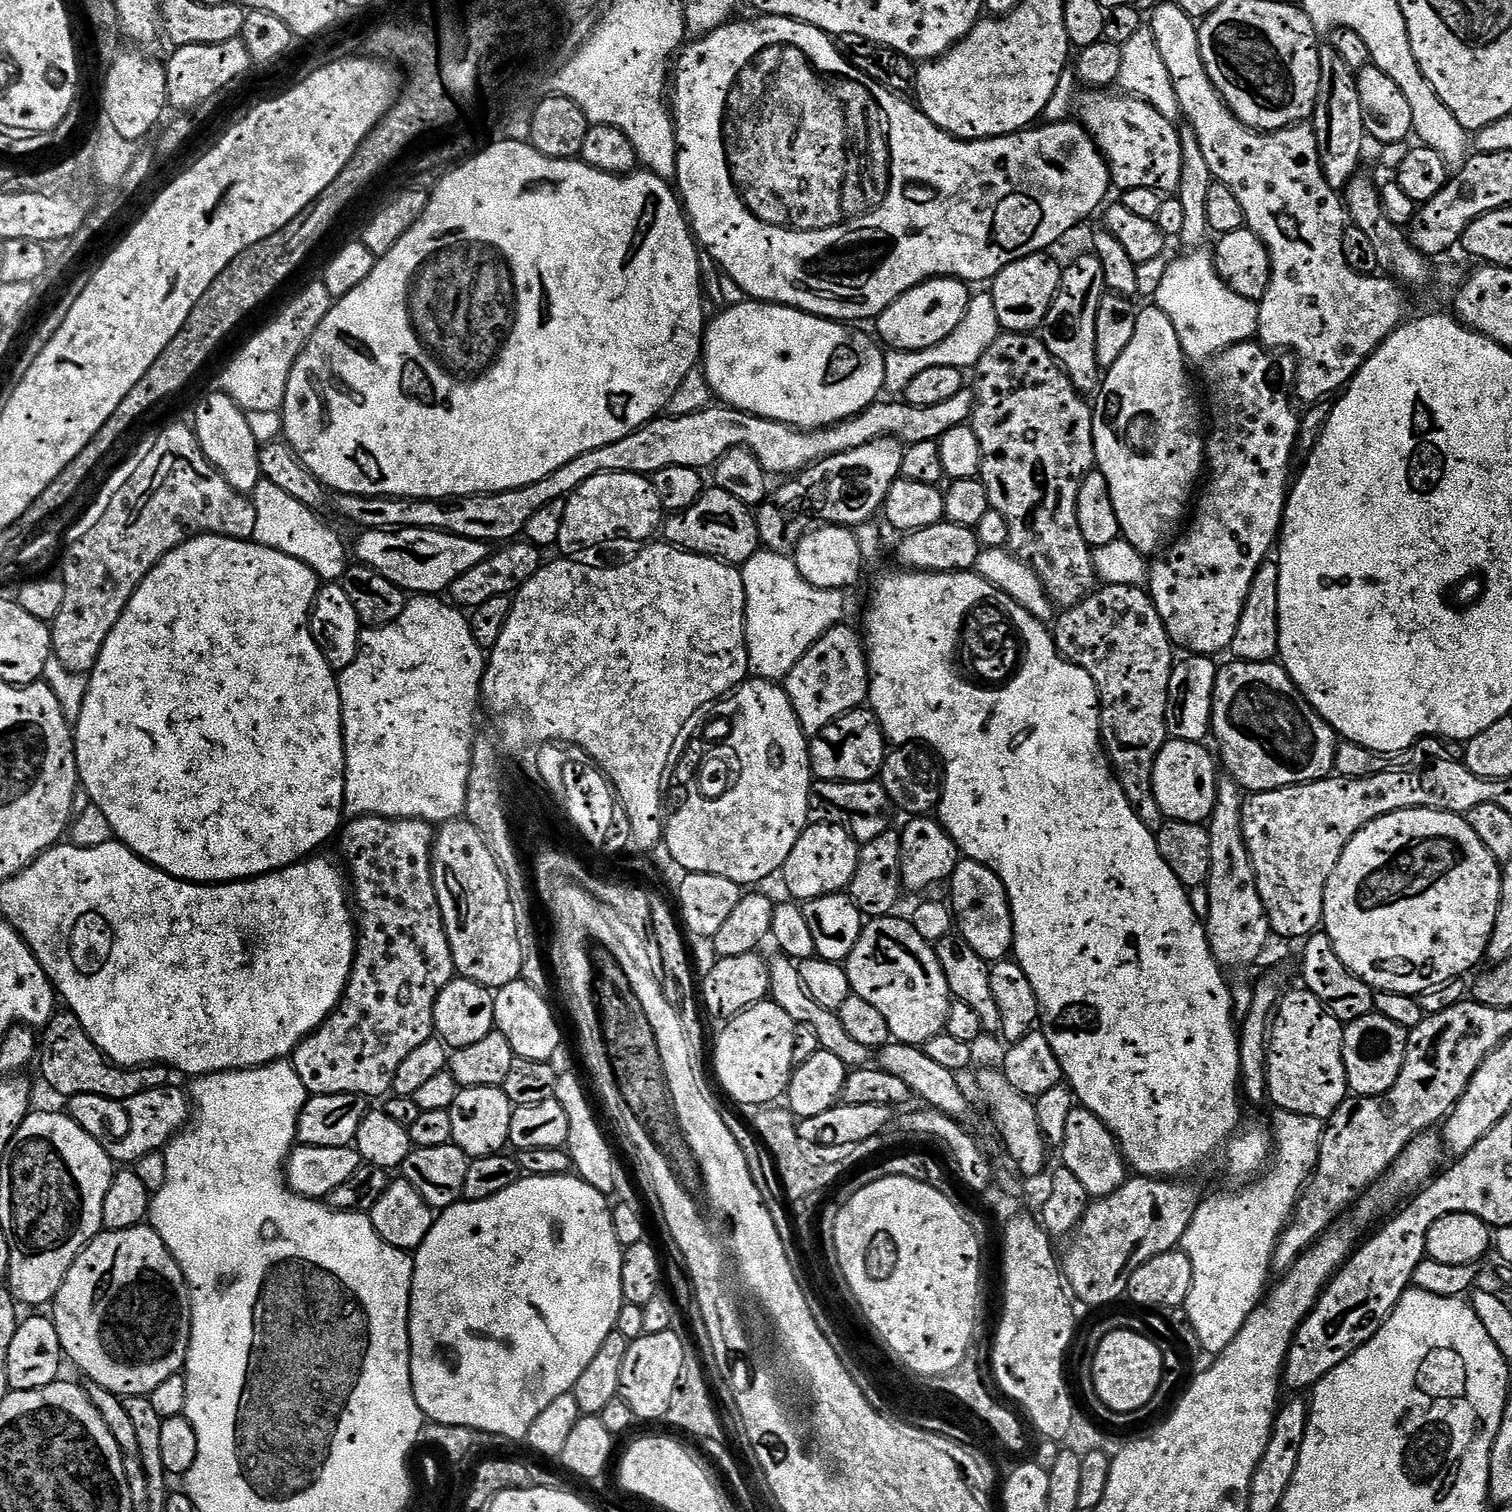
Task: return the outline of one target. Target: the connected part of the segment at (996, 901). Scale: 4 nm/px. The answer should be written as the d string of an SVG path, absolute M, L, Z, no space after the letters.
M964 858L951 869L952 900L950 908L954 913L955 923L960 924L959 935L973 948L985 950L1000 939L1012 935L1012 915L1008 905L1008 895L995 867L989 866L979 858Z

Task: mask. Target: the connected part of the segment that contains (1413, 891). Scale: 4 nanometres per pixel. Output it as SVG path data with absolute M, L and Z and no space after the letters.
M1396 806L1391 809L1393 812L1384 812L1381 816L1373 818L1369 824L1361 823L1347 837L1346 843L1339 849L1330 871L1322 884L1322 931L1328 935L1328 941L1332 943L1334 954L1352 973L1364 981L1369 989L1382 992L1397 992L1403 996L1416 996L1427 988L1436 988L1447 980L1463 974L1467 968L1472 968L1484 956L1484 948L1490 944L1490 929L1494 924L1494 905L1500 895L1500 873L1501 865L1495 856L1486 850L1482 838L1474 834L1474 830L1468 825L1463 815L1450 812L1444 808L1417 808L1415 806Z

